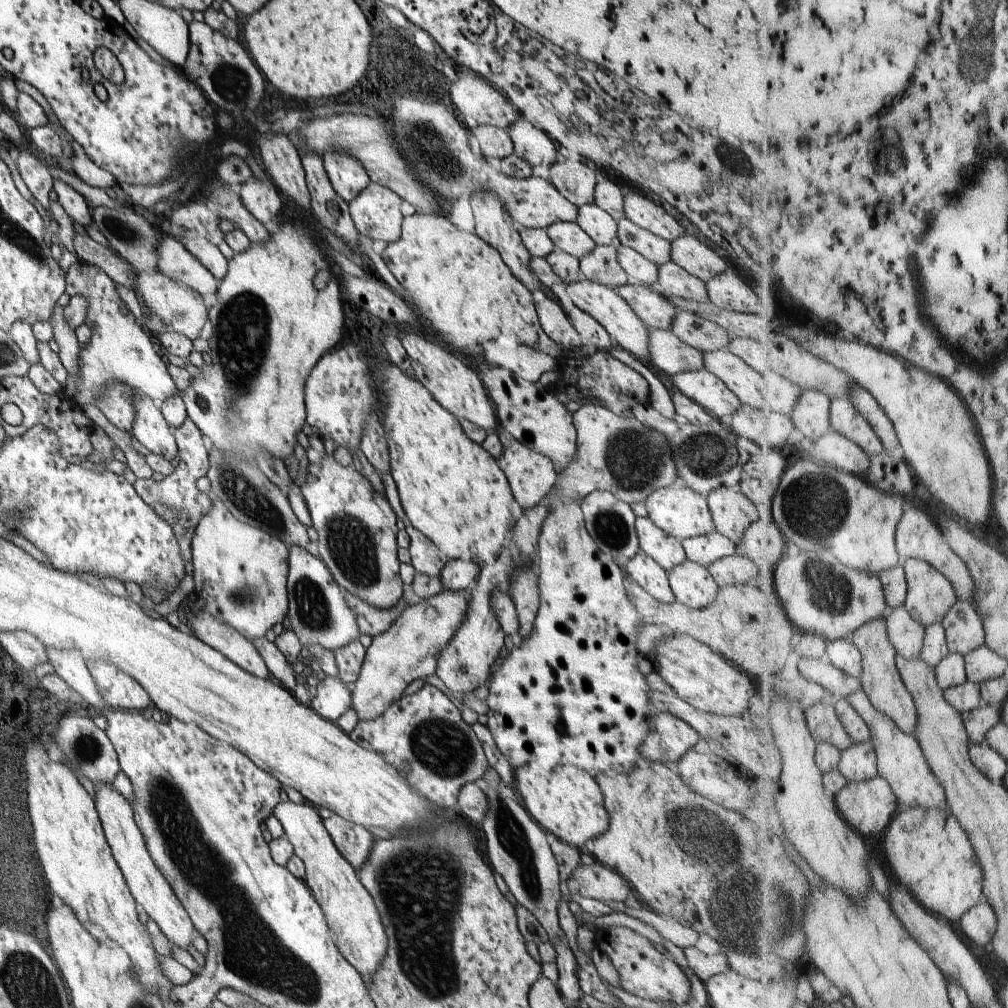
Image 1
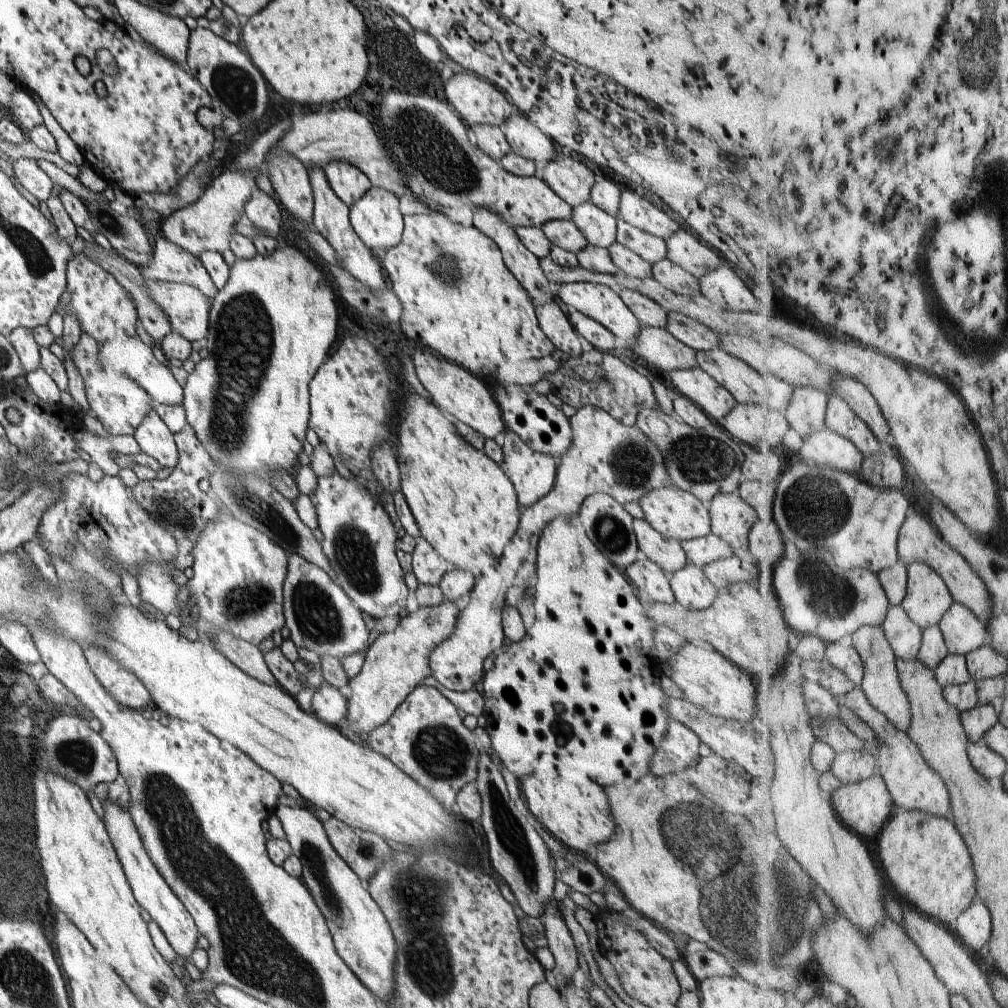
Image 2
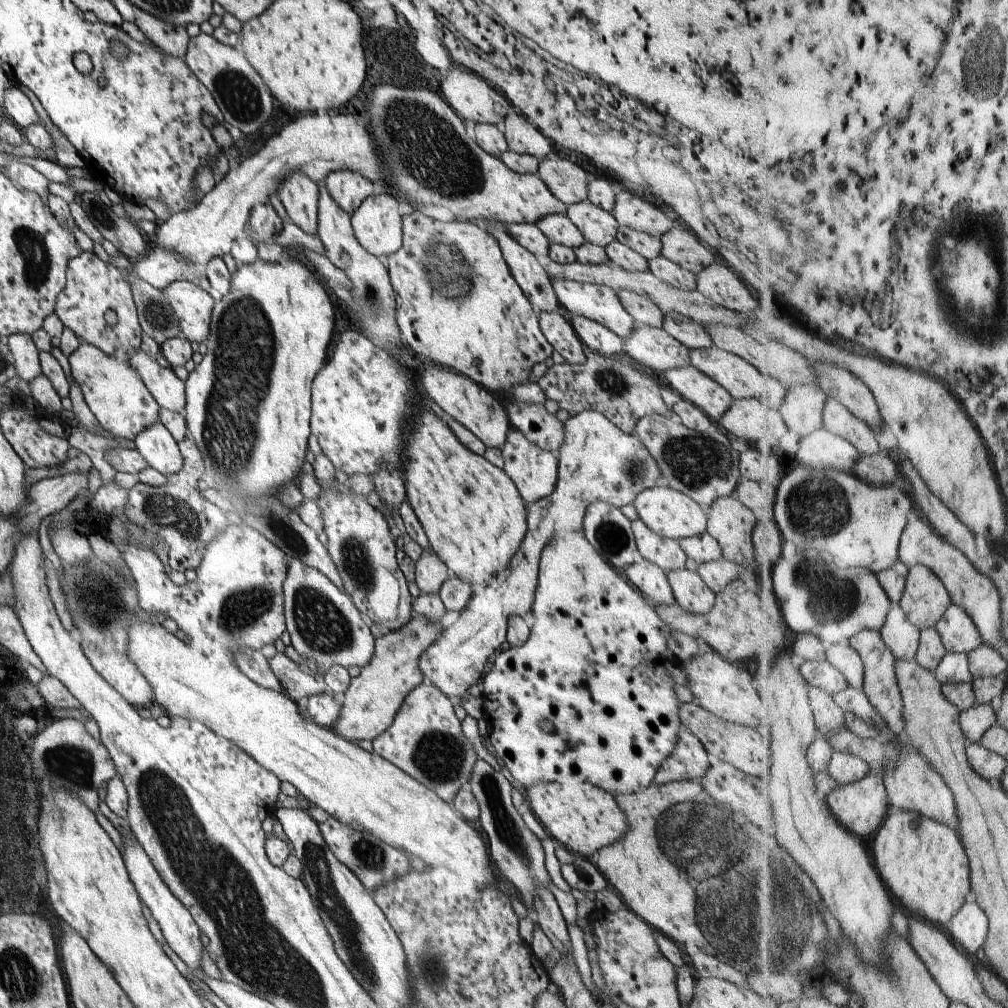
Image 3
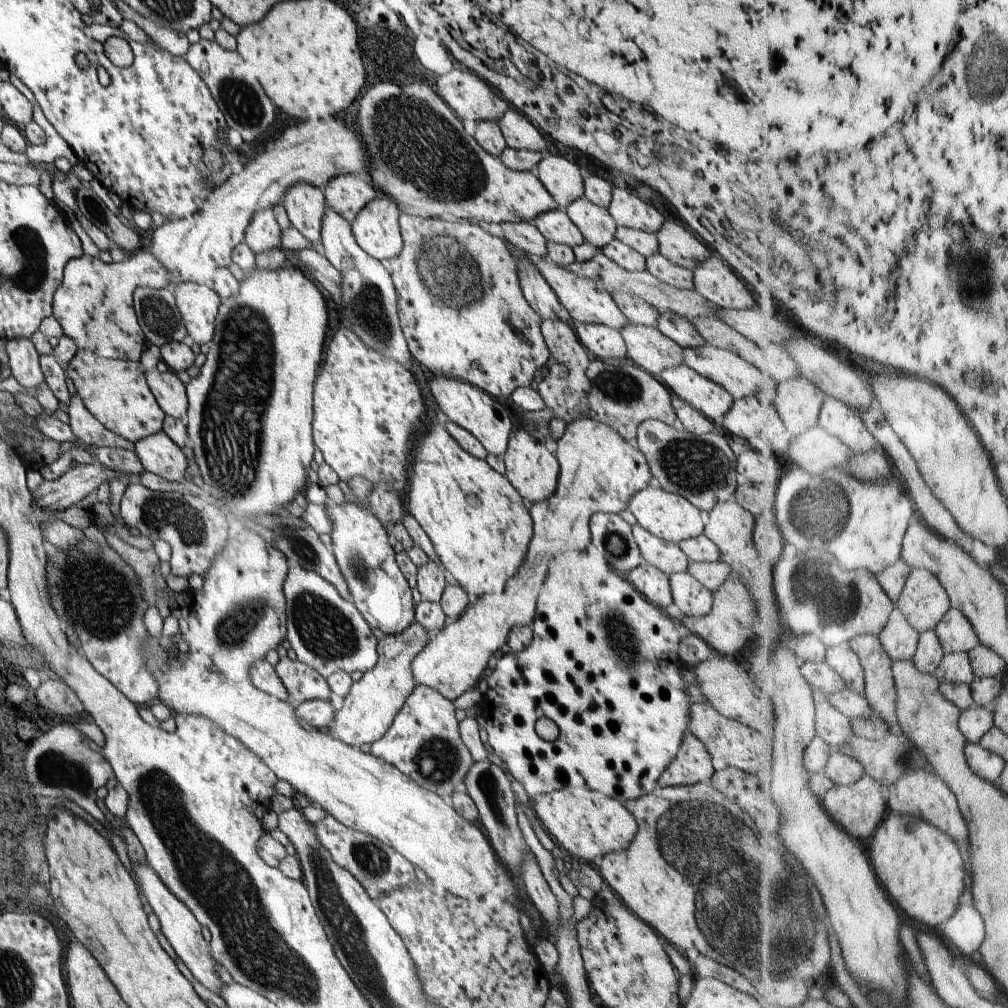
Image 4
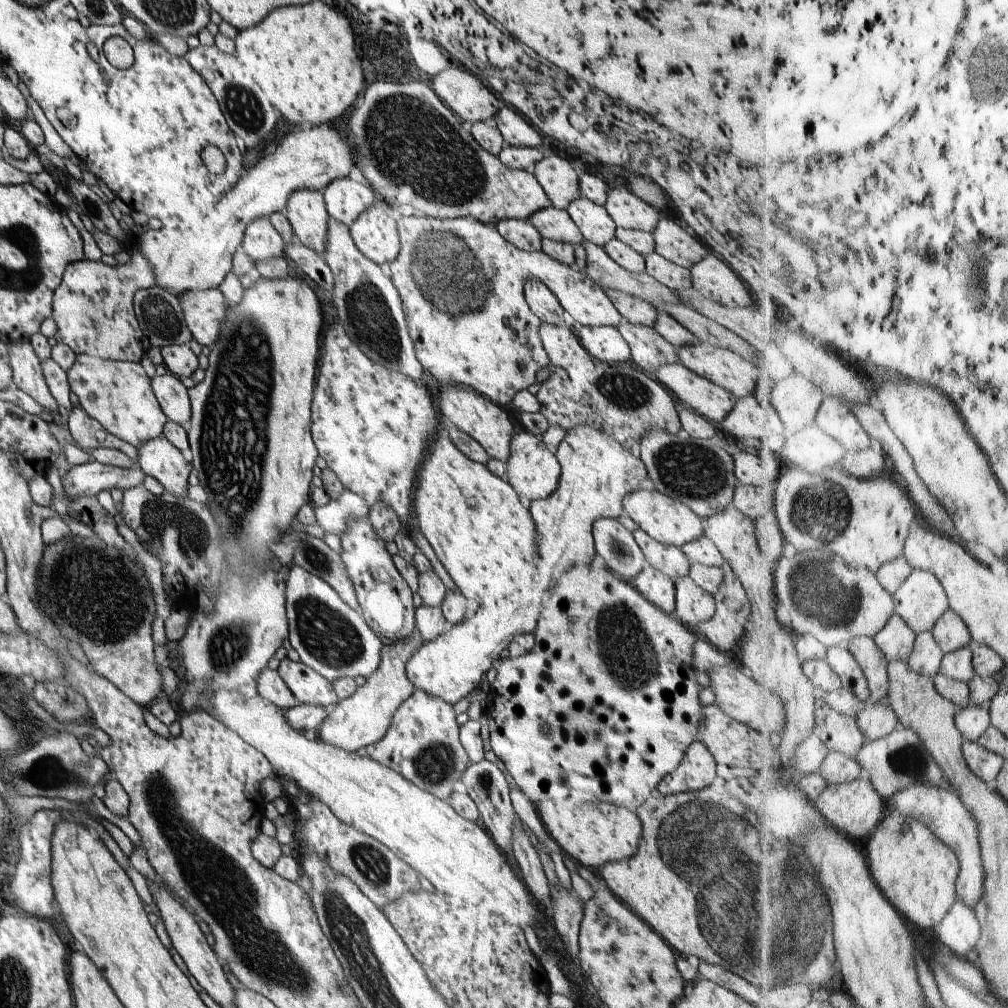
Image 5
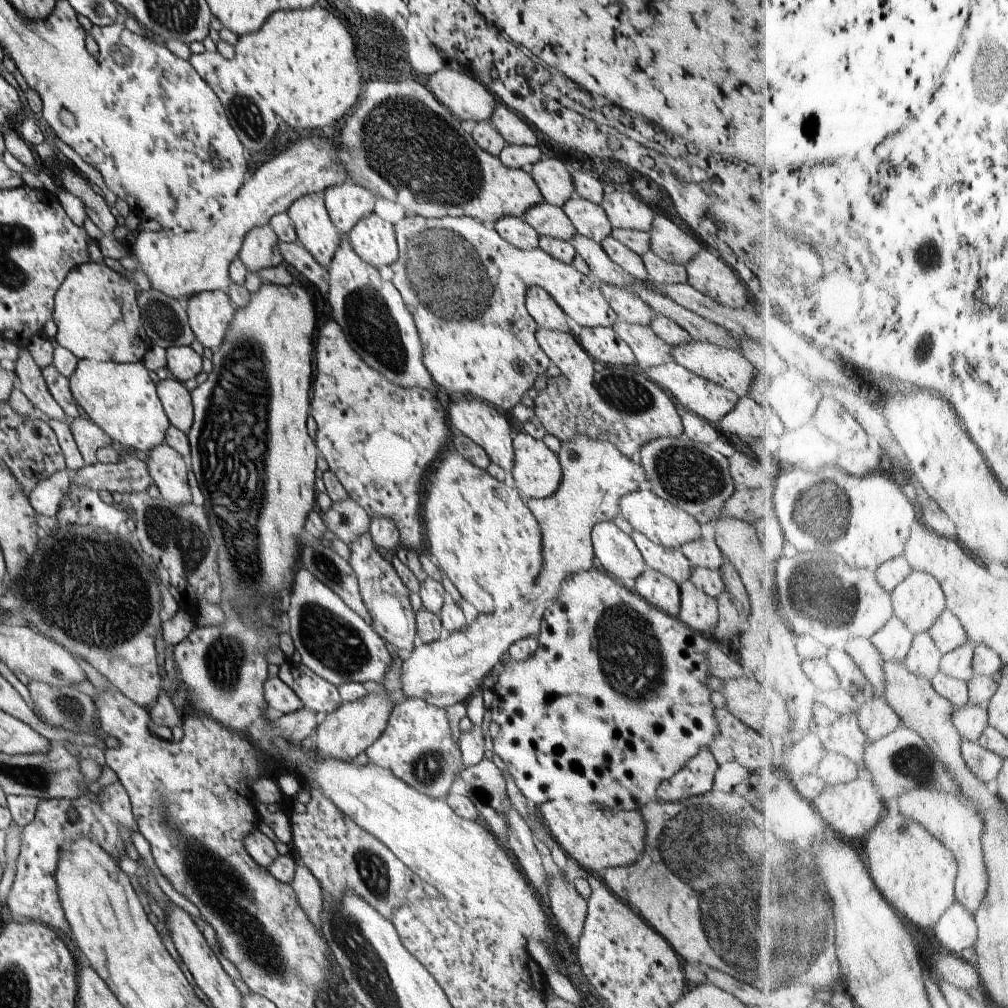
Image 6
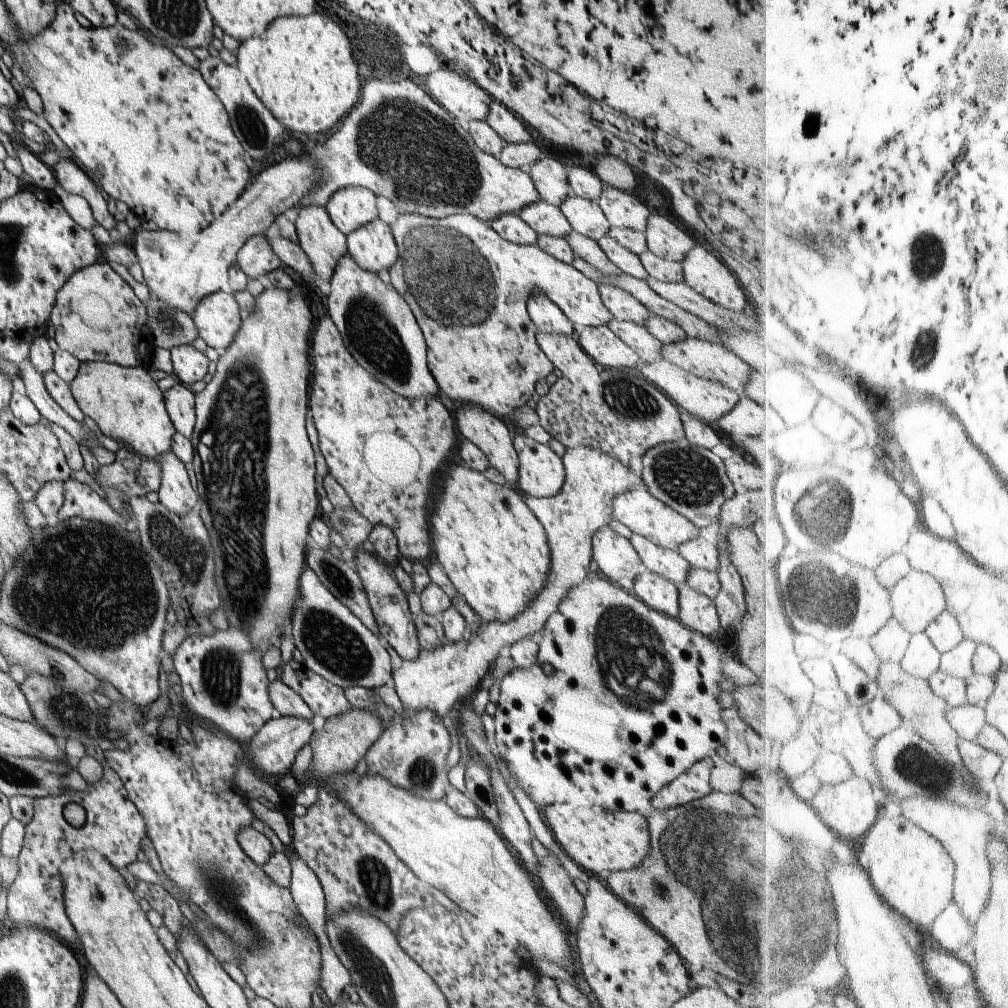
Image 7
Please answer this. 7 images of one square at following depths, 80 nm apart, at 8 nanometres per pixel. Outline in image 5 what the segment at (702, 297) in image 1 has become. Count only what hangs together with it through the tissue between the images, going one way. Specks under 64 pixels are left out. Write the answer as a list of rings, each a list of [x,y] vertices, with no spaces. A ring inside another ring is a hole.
[[[656,252],[645,256],[645,273],[677,292],[693,286],[690,269],[675,265]]]

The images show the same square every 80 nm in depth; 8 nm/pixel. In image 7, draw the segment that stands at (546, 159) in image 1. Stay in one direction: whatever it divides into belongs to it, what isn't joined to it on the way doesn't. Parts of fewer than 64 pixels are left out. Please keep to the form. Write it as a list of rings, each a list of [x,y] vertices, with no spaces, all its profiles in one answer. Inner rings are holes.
[[[492,102],[485,121],[499,134],[507,143],[530,143],[532,136],[528,134],[527,128],[506,106],[500,102]]]

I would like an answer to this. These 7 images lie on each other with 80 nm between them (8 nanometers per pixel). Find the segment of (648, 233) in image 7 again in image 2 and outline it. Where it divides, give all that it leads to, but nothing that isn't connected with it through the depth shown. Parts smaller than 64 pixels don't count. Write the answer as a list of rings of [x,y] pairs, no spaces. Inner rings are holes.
[[[684,229],[676,231],[665,241],[667,258],[696,278],[702,278],[720,266],[718,254],[714,254],[714,250],[708,250],[708,246],[704,246],[696,236]]]

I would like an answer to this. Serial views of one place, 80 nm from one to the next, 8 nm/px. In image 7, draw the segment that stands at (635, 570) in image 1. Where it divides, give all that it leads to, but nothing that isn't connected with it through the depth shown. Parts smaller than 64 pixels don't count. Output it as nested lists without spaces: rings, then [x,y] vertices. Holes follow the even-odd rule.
[[[650,570],[642,571],[633,581],[633,594],[654,610],[672,618],[679,616],[678,586]]]

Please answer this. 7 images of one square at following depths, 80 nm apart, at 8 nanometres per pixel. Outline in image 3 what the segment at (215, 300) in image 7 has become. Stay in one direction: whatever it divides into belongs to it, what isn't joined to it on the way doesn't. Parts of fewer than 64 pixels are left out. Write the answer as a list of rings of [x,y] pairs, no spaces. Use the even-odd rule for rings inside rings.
[[[190,281],[173,282],[162,292],[175,312],[181,335],[190,342],[205,342],[214,306],[210,294]]]

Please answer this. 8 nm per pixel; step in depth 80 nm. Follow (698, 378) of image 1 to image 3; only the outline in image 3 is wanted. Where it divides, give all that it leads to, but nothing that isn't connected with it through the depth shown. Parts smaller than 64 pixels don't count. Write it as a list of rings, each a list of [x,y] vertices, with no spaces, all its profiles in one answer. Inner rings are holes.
[[[691,364],[664,373],[662,383],[705,412],[712,422],[718,424],[733,403],[733,396],[723,386]]]

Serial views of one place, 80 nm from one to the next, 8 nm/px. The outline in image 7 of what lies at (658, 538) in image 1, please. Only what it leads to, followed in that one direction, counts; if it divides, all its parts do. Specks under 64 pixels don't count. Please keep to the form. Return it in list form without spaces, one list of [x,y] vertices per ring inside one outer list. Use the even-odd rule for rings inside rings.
[[[632,533],[629,538],[644,568],[658,573],[677,586],[687,582],[689,562],[678,550],[656,546],[642,535]]]

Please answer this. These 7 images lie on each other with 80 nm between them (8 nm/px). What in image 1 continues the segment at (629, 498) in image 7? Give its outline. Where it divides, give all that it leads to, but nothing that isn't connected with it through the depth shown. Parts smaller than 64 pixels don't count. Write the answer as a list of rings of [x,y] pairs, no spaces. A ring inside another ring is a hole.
[[[672,484],[654,490],[645,500],[651,521],[679,540],[705,535],[716,530],[706,499],[690,487]]]

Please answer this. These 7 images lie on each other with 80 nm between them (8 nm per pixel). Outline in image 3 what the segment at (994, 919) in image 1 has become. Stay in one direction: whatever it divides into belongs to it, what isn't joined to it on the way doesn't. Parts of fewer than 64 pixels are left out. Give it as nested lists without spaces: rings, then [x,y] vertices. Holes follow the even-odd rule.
[[[978,900],[966,903],[947,927],[954,938],[972,953],[982,950],[990,938],[990,916]]]

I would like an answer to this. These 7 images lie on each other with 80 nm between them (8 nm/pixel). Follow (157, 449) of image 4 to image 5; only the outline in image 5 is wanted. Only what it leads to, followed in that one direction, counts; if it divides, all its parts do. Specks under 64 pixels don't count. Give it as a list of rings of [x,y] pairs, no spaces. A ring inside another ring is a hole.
[[[162,434],[141,444],[137,449],[137,461],[146,475],[158,480],[166,492],[187,496],[187,478],[192,464],[178,448]]]

